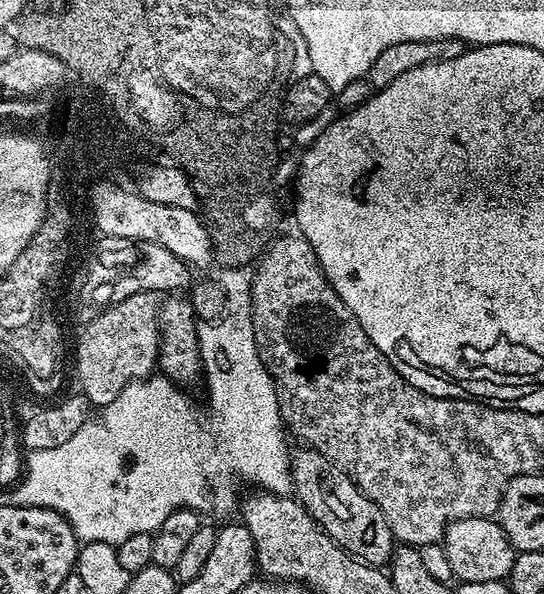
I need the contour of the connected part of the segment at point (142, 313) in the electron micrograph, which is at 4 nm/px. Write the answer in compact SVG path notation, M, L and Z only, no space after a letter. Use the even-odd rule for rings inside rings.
M154 292L130 294L130 298L122 298L122 302L97 311L93 315L96 317L85 326L76 344L76 376L80 379L79 391L87 398L89 405L103 406L114 402L126 386L157 371L160 359L160 302L161 297Z

